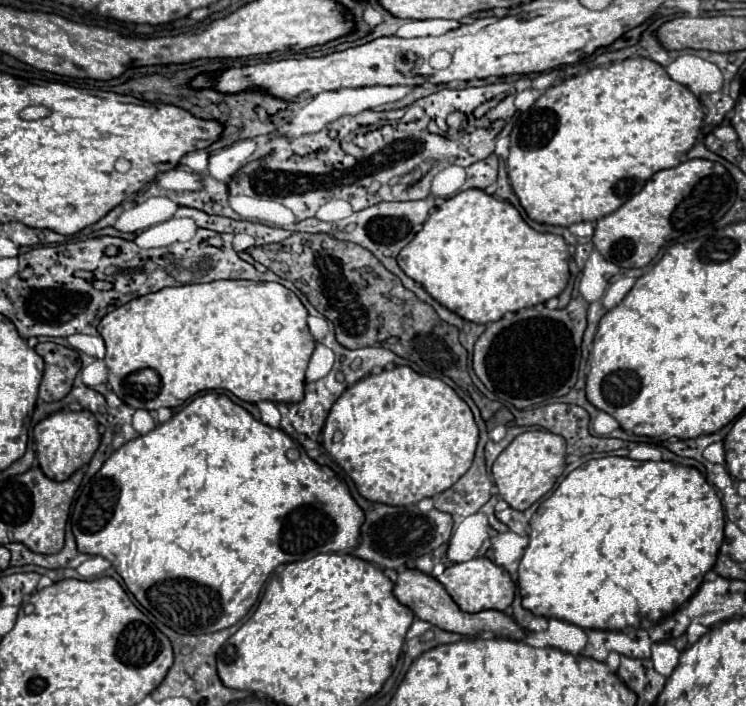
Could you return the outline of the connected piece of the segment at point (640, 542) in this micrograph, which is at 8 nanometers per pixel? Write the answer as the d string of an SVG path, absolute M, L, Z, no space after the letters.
M599 457L591 459L583 465L579 465L575 471L571 471L559 487L539 505L535 515L531 517L531 533L529 533L529 545L525 549L525 555L519 563L519 593L523 597L523 607L531 613L543 615L547 619L563 619L569 623L579 625L581 629L605 629L605 631L621 631L625 627L637 627L641 619L659 621L667 613L677 611L703 583L703 577L709 569L713 569L717 553L721 543L725 541L723 535L725 527L725 513L721 499L717 491L705 481L705 477L695 467L683 467L675 465L671 461L633 461L629 457Z

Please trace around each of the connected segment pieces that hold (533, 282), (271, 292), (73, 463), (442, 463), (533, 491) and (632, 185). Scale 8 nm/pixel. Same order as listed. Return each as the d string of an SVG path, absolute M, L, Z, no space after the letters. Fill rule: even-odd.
M467 189L435 207L423 223L423 229L401 249L397 263L447 309L453 309L473 323L491 323L509 311L533 307L557 297L569 281L569 257L569 247L563 237L535 231L509 201L499 201L483 189Z
M223 279L159 289L107 313L97 325L97 331L107 347L105 365L109 369L109 387L125 405L147 411L181 407L193 395L209 389L227 389L249 403L297 403L303 397L305 369L315 349L315 339L307 327L307 309L301 299L281 283L249 279ZM145 369L157 373L159 381L155 385L139 381Z
M83 409L83 411L55 411L35 425L33 439L37 443L37 459L39 459L43 473L49 479L65 481L77 469L87 465L91 461L93 453L97 451L97 447L99 447L97 419L87 409Z
M407 365L389 369L389 371L381 371L379 375L367 375L367 377L363 377L361 381L357 381L355 385L349 385L349 387L343 391L343 395L333 403L333 407L331 407L329 415L327 415L325 427L323 427L323 447L325 447L325 451L327 451L327 453L335 459L335 463L353 479L353 483L357 485L357 491L359 491L365 499L377 501L377 503L385 503L385 505L411 505L411 503L417 503L417 501L421 501L421 499L425 499L425 497L433 497L435 493L441 493L441 491L449 489L451 485L455 485L457 479L463 477L465 471L469 469L469 465L471 465L471 461L473 461L473 455L475 455L477 441L479 441L479 429L477 429L477 423L475 423L475 419L473 419L473 413L471 413L469 405L467 405L447 383L443 383L441 379L421 375L421 373L413 371L413 369L407 367Z
M537 429L525 431L517 435L505 451L493 463L493 479L499 489L499 495L513 507L513 509L529 509L535 501L547 495L559 475L565 471L565 439L561 435Z
M629 57L629 59L623 59L619 63L611 63L611 65L601 65L601 67L595 67L591 71L587 71L585 75L575 75L571 79L565 79L561 85L555 85L555 87L549 87L531 107L529 111L517 115L515 119L515 125L513 125L513 131L511 131L511 151L509 151L509 157L507 157L507 173L509 173L509 183L515 191L515 195L519 197L521 205L525 207L527 215L533 219L533 221L539 221L539 223L549 223L549 225L561 225L561 227L569 227L573 223L579 223L579 221L597 221L609 213L613 213L615 209L619 209L629 197L633 197L635 193L639 193L639 183L641 187L645 185L647 179L651 179L651 175L655 175L657 171L663 171L663 169L671 169L671 167L677 167L683 159L683 155L695 145L697 141L697 135L701 131L701 123L703 123L703 107L699 103L699 99L691 93L689 87L673 81L665 67L651 61L651 59L645 59L645 57Z

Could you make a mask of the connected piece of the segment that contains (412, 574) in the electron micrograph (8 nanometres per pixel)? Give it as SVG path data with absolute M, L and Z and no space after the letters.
M405 569L403 573L399 573L399 579L395 581L395 597L413 609L413 613L439 627L439 629L445 629L445 631L453 631L453 633L459 633L459 635L479 635L481 631L493 631L497 635L503 635L503 637L509 637L509 639L517 639L517 641L523 641L527 637L527 631L509 615L505 615L503 611L495 611L495 609L485 609L485 611L479 611L479 613L467 613L467 611L461 611L457 607L457 603L449 597L449 593L445 591L445 587L431 575L425 575L417 569Z

